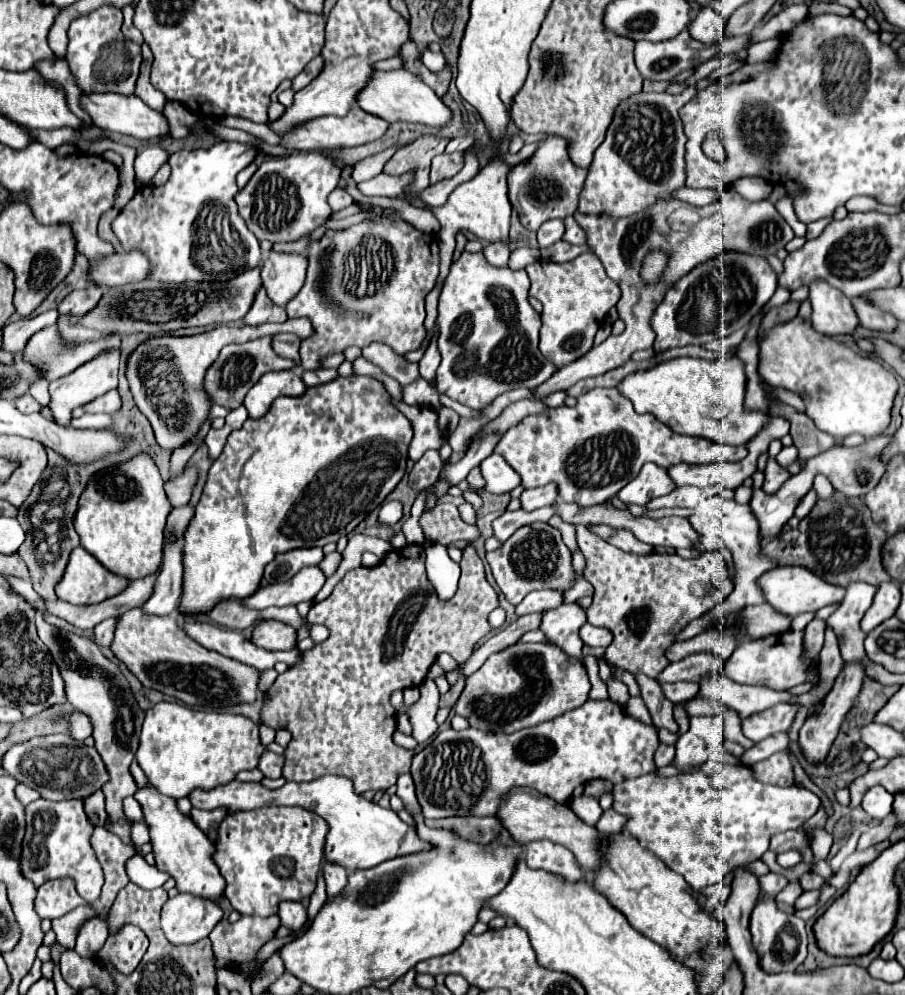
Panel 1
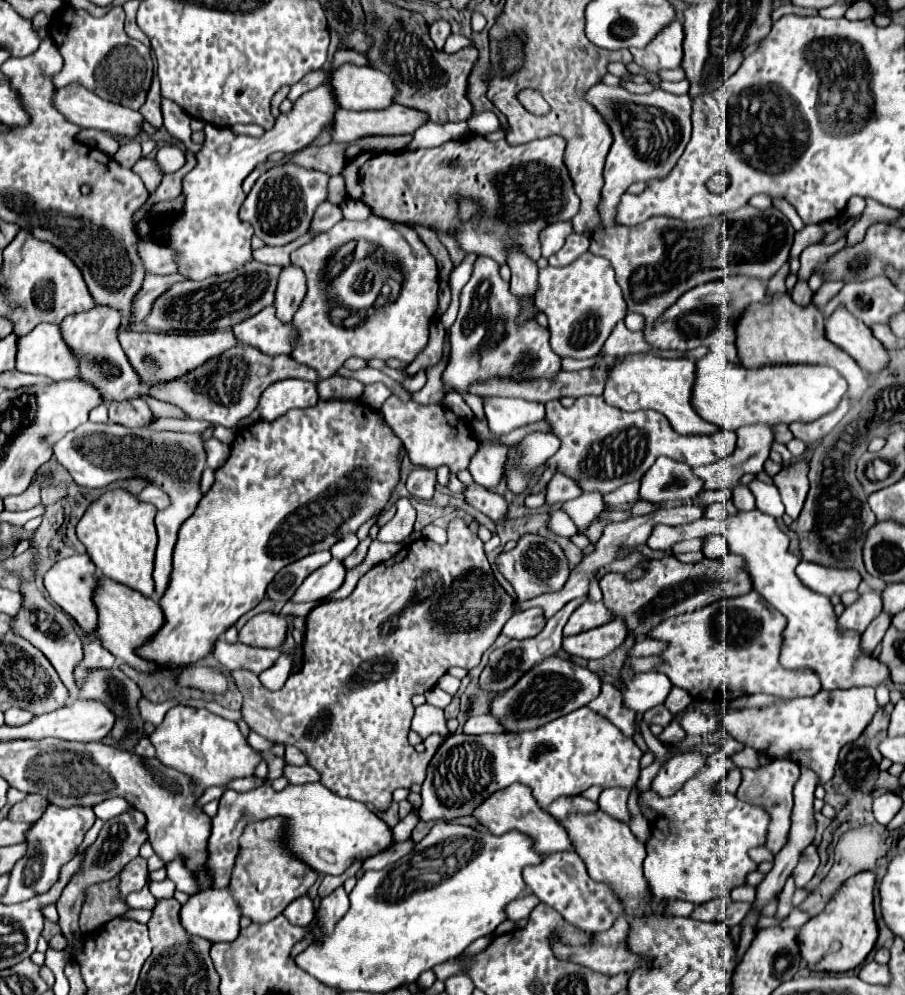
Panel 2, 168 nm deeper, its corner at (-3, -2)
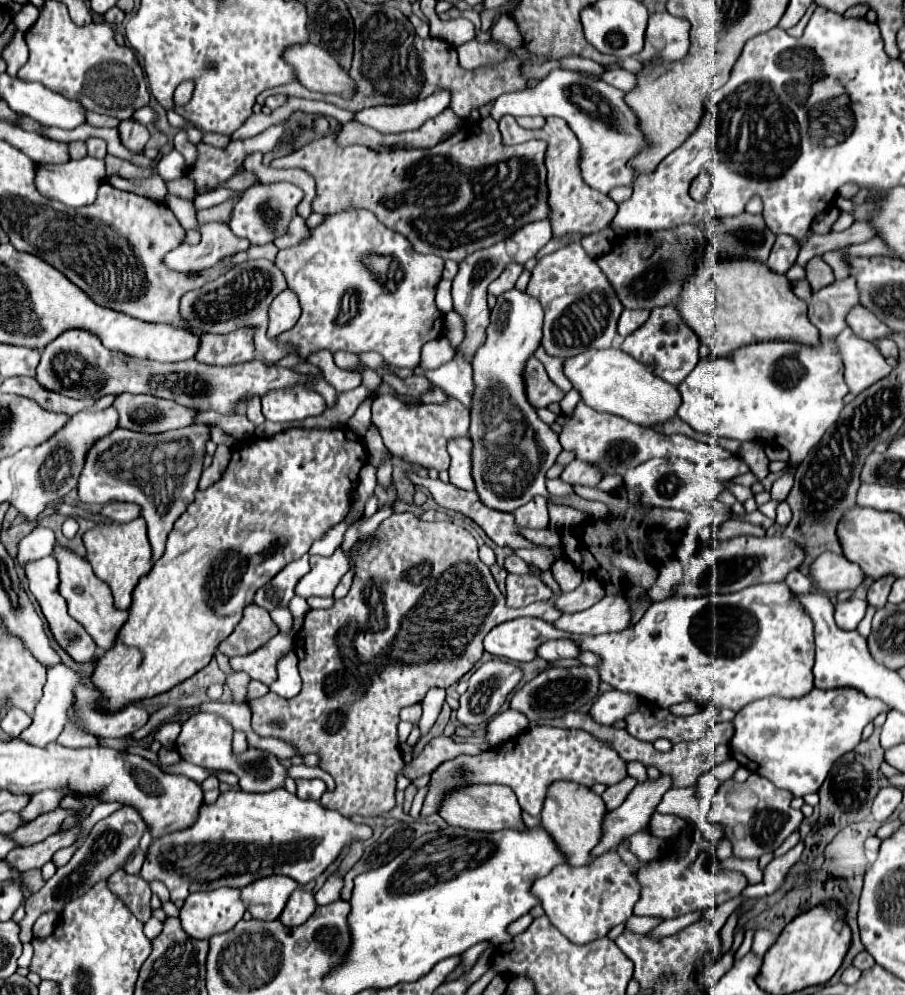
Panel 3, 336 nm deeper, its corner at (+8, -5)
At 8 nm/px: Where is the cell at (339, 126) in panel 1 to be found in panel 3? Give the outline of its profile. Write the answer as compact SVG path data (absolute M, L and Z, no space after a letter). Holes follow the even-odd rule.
M439 88L431 96L397 106L373 106L357 112L355 120L367 124L383 134L399 134L407 130L417 130L425 124L425 120L435 118L445 108L449 108L451 92L447 88Z

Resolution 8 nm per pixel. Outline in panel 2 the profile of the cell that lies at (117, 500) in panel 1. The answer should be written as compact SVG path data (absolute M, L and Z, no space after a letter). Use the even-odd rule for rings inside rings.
M112 489L92 501L76 525L76 535L84 543L86 553L94 561L94 565L102 571L104 577L112 581L120 581L122 585L140 591L146 597L154 593L152 569L154 569L154 551L158 543L156 535L156 517L158 509L152 503L144 503L138 495L128 489Z

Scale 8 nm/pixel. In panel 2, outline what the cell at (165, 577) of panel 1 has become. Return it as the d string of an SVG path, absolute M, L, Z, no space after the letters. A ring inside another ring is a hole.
M84 423L76 431L68 433L54 445L54 457L72 475L72 479L82 487L106 487L112 481L128 477L146 477L154 485L160 485L170 497L172 505L156 515L158 529L158 549L154 567L154 601L160 601L170 583L172 573L172 553L178 541L178 531L182 523L194 513L200 493L200 475L206 467L204 443L198 433L174 433L174 431L148 431L130 429L116 423Z

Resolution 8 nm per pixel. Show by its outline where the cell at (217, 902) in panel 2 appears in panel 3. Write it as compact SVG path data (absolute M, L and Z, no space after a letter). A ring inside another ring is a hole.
M219 888L217 892L195 892L181 908L183 930L191 938L211 938L231 930L245 914L241 892L235 888Z

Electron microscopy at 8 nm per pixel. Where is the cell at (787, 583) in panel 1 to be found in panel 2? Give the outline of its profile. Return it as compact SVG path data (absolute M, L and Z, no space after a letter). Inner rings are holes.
M800 561L796 573L808 589L826 597L856 591L862 581L860 575L852 573L852 569L824 569L822 565L812 565L806 561Z

